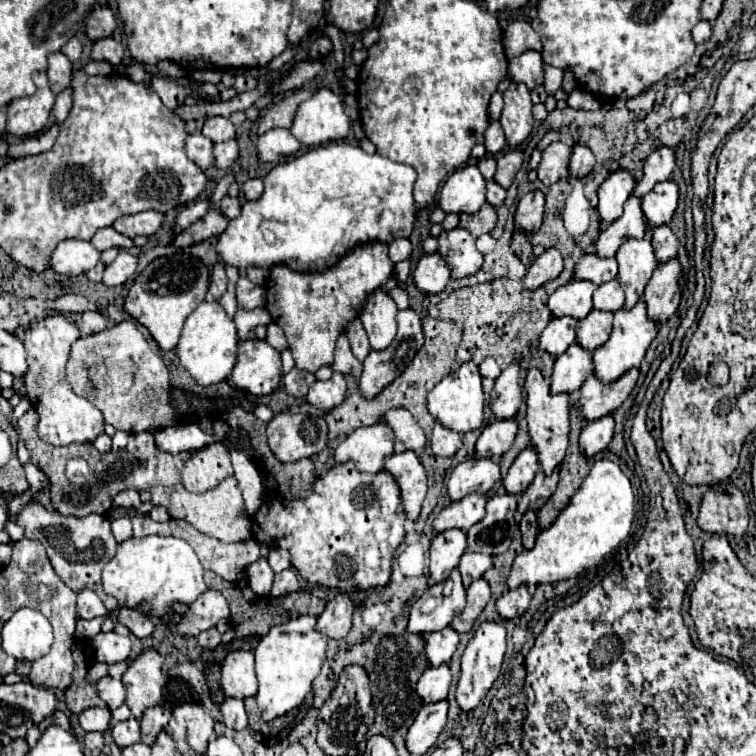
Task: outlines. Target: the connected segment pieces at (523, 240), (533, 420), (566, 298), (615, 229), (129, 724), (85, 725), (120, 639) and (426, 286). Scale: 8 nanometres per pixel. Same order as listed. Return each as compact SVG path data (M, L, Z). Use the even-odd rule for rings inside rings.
M517 230L517 232L513 234L513 240L511 240L511 250L519 256L519 260L523 262L523 266L529 266L529 264L533 262L533 254L531 254L533 246L531 246L529 236L527 236L525 232Z
M529 368L525 376L527 392L527 428L531 444L537 450L539 464L545 474L551 474L563 460L569 444L569 396L567 394L549 394L549 386L543 384L543 376L537 368Z
M571 280L569 284L561 286L551 298L549 298L549 310L555 318L561 318L561 316L571 316L571 318L577 318L577 320L583 320L591 310L593 310L593 304L591 304L591 296L593 296L593 290L597 286L593 282L587 282L587 280Z
M629 196L625 212L615 222L607 224L595 240L595 254L601 258L613 258L617 248L629 238L643 238L647 234L647 222L641 212L641 200Z
M135 718L123 720L123 722L115 722L115 726L111 728L111 736L115 740L115 744L119 748L131 746L135 742L141 742L141 734L139 734L139 722Z
M87 708L79 714L81 728L85 732L105 732L111 722L111 710L109 708Z
M99 632L91 640L93 656L97 662L115 664L123 662L131 654L131 640L127 636L119 636L117 632Z
M439 252L435 254L425 254L415 270L413 270L413 280L415 286L423 292L423 294L439 294L445 290L447 282L449 282L451 274L449 274L449 266L447 262L441 258Z

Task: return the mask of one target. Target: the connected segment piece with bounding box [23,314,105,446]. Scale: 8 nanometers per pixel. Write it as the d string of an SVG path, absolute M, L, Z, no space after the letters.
M57 314L31 326L23 340L29 364L29 372L25 376L25 388L33 410L39 414L37 432L41 440L53 446L65 446L73 442L93 444L95 438L105 430L105 420L101 410L97 410L87 398L75 396L75 392L69 388L65 380L65 364L69 358L69 350L79 336L81 336L79 328L71 324L65 316Z

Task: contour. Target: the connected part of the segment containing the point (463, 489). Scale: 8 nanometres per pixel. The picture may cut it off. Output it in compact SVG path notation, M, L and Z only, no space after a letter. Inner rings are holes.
M473 456L453 470L449 482L447 482L447 492L451 500L461 500L467 494L479 492L485 494L487 490L493 488L493 484L501 478L499 474L499 464L493 458L481 458Z

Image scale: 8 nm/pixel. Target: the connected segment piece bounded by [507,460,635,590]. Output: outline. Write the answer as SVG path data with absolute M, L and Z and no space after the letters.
M595 460L589 476L583 482L583 486L575 492L575 496L571 498L567 508L559 514L555 524L551 528L539 532L537 542L531 550L523 550L515 558L515 562L511 566L511 574L507 578L509 590L515 590L521 584L539 586L539 584L553 584L553 582L561 582L561 580L567 580L567 578L575 578L583 570L601 562L605 554L609 554L613 548L617 548L629 536L633 516L635 516L635 498L633 498L633 488L631 488L629 478L621 472L621 468L615 462Z

